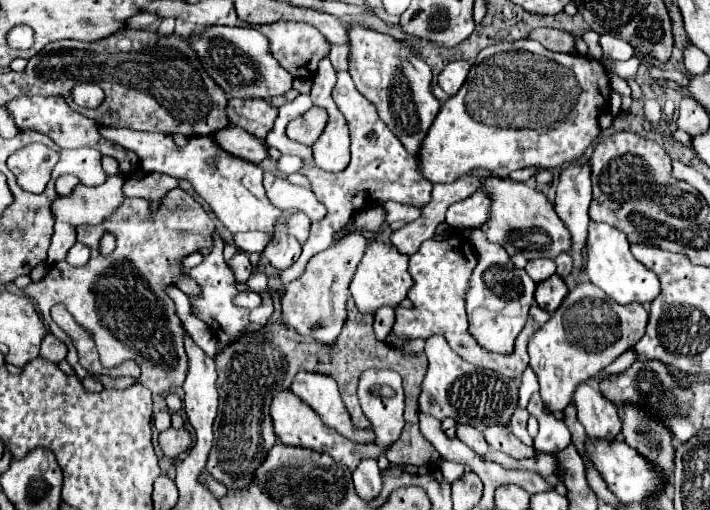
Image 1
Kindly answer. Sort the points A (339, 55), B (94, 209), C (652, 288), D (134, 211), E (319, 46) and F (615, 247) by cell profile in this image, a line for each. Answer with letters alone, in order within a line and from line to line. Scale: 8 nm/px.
A
B
C F
D
E

